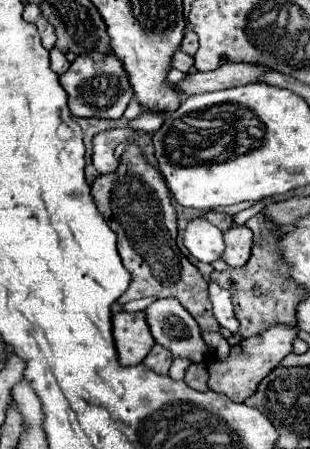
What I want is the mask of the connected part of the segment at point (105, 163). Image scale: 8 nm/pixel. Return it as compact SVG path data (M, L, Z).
M111 129L95 135L93 139L93 165L99 175L116 171L119 161L114 156L115 147L123 141L133 141L143 131L135 129Z

